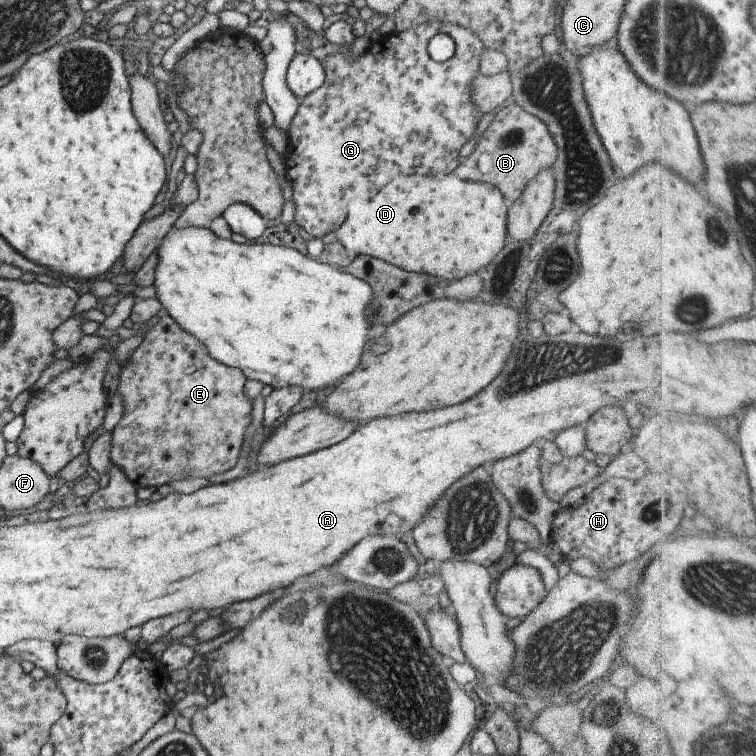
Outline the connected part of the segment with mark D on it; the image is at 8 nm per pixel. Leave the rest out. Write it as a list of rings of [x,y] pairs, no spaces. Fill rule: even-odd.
[[[415,173],[411,175],[399,175],[390,180],[385,186],[382,186],[373,196],[361,196],[351,197],[351,200],[347,202],[347,214],[345,220],[341,223],[341,226],[335,230],[336,240],[339,241],[343,248],[356,255],[365,255],[373,257],[383,262],[392,264],[405,272],[410,273],[423,273],[430,277],[440,278],[443,281],[456,281],[464,276],[471,276],[477,274],[479,270],[486,267],[491,261],[496,260],[498,252],[506,245],[507,239],[507,227],[506,227],[506,212],[508,211],[508,203],[501,191],[493,185],[483,184],[473,181],[466,181],[457,178],[453,173],[449,173],[444,176],[436,175],[423,175],[419,176]]]

